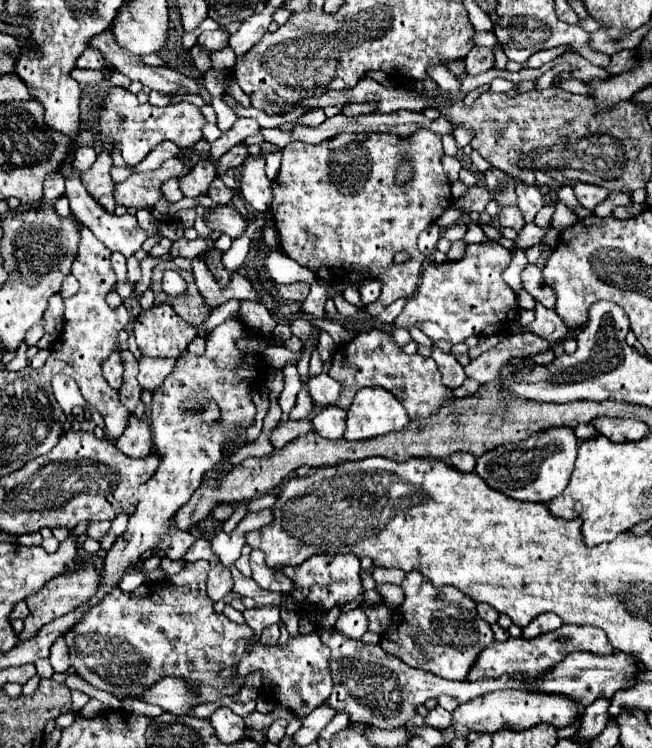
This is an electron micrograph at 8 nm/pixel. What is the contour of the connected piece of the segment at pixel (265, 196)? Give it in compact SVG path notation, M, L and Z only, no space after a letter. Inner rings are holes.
M247 155L239 175L239 193L255 211L269 209L271 181L265 175L265 157Z

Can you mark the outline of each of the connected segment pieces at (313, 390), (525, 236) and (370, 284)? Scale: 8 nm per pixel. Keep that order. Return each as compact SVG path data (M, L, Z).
M327 373L313 375L307 381L309 395L317 405L335 405L337 395L339 395L339 387L341 385L335 379L331 379Z
M527 223L527 225L521 229L521 233L517 235L517 239L513 241L513 243L515 243L515 247L511 249L511 253L519 251L519 249L527 249L527 247L537 245L537 243L541 241L541 237L543 237L549 229L551 229L551 227L541 229L541 227L537 227L537 225L533 225L533 223Z
M365 281L361 285L361 303L363 305L373 303L377 299L377 295L379 295L379 283L377 281Z

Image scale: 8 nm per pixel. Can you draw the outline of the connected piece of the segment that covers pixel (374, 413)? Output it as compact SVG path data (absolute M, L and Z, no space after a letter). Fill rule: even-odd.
M365 387L355 395L347 411L345 439L361 441L379 437L391 431L401 431L407 423L409 415L393 393L381 387Z

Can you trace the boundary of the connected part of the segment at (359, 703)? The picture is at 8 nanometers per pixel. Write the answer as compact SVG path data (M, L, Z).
M323 627L317 629L321 641L331 651L331 675L333 675L333 693L327 703L333 703L333 709L347 711L351 721L369 723L379 729L399 729L405 727L411 717L417 713L417 707L431 697L439 697L447 693L459 703L465 703L485 691L497 689L525 689L521 679L499 679L499 681L481 681L481 683L463 683L463 681L445 681L437 679L437 675L429 675L427 671L417 671L413 667L405 667L401 659L385 653L379 645L367 645L361 639L345 637L341 631L327 631Z

